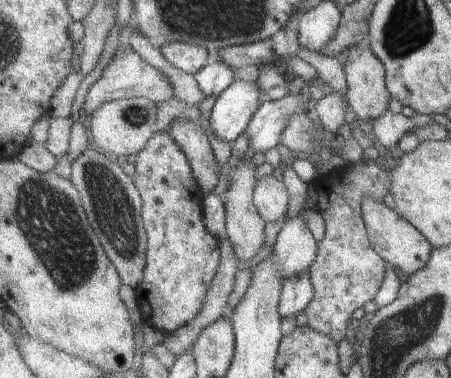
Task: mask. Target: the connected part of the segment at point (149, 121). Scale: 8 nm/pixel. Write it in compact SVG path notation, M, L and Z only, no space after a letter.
M142 98L104 102L104 104L96 110L96 113L87 124L90 143L101 152L110 155L113 154L116 157L125 156L126 158L133 159L140 150L148 147L152 136L157 134L156 116L158 116L158 114L156 114L156 112L158 112L158 104Z

